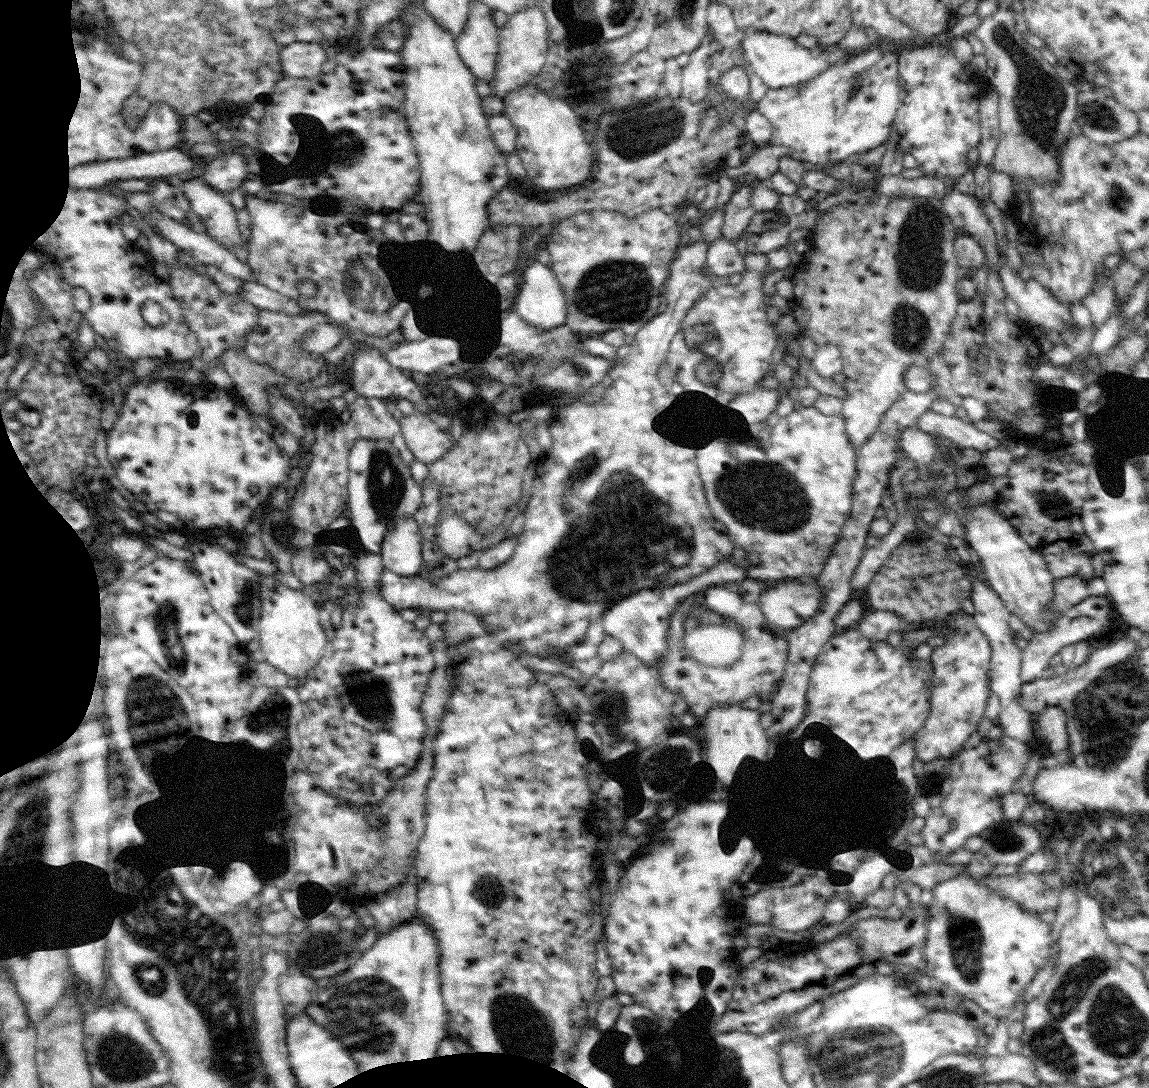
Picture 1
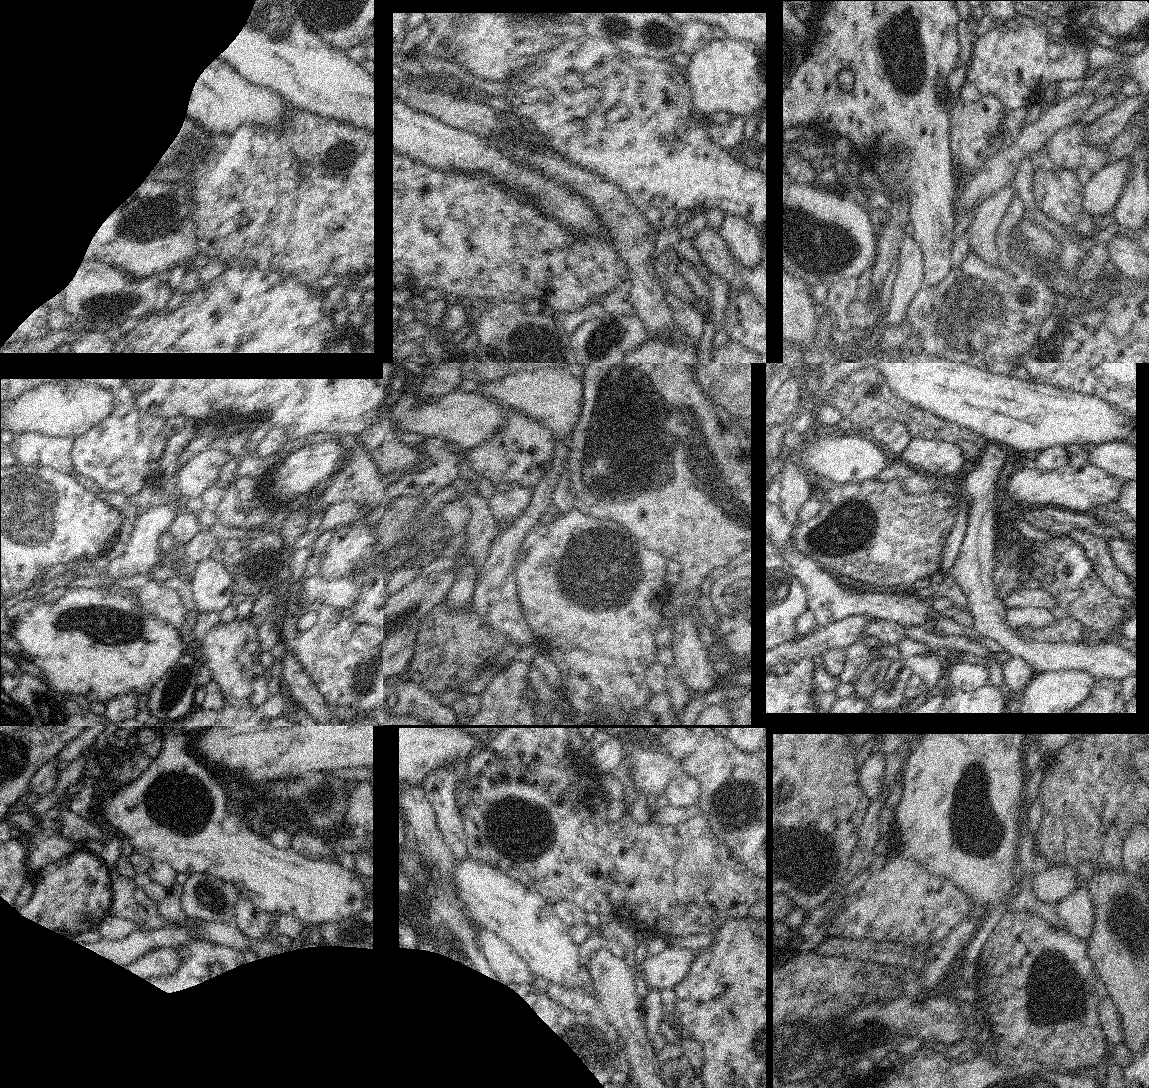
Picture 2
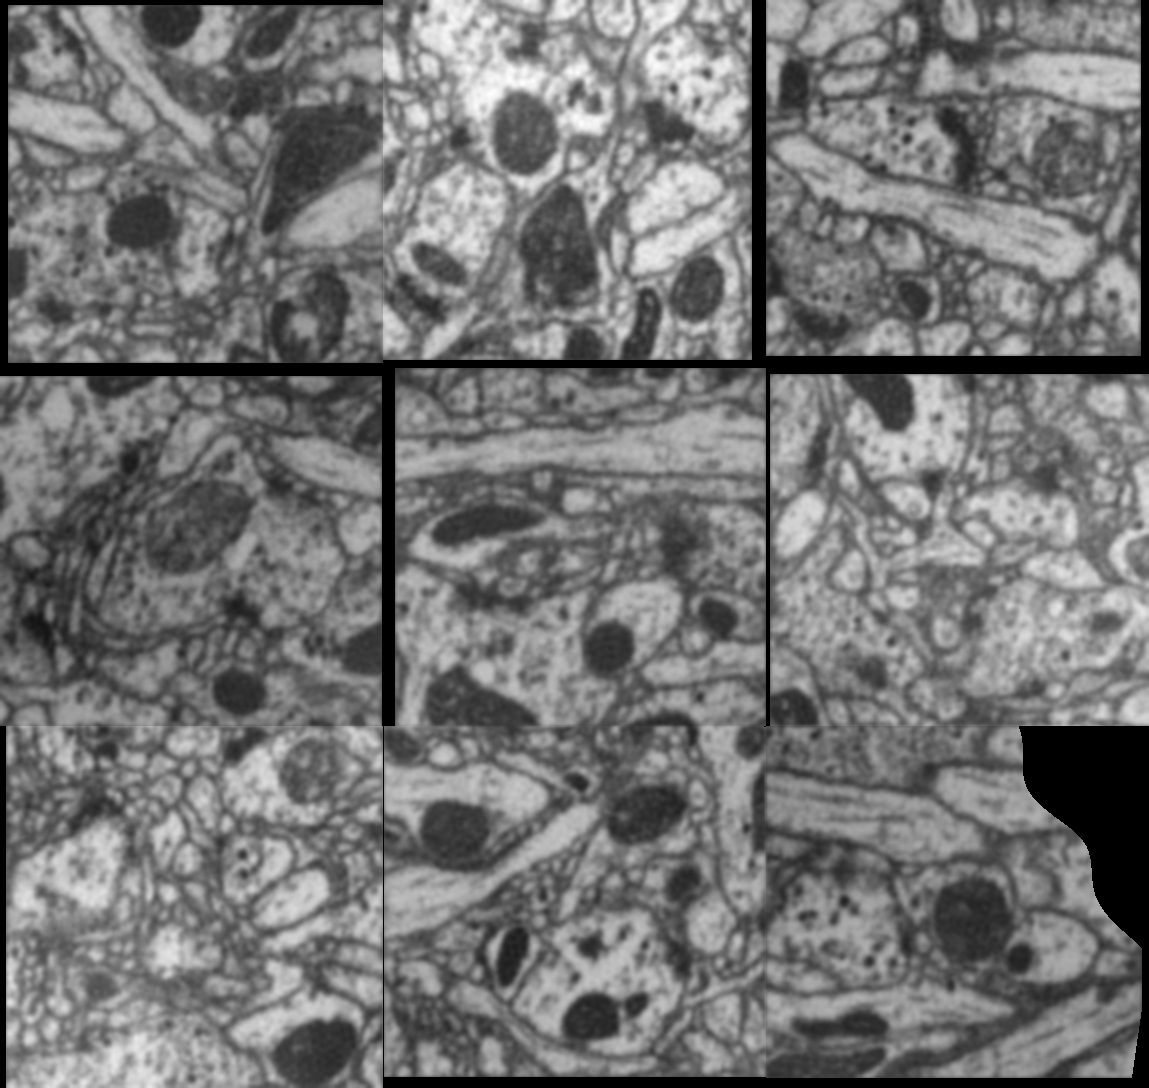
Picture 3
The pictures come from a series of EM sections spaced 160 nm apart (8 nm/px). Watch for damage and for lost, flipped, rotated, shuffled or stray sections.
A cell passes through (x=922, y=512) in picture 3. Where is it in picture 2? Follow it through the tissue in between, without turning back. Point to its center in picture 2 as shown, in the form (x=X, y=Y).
(x=968, y=677)

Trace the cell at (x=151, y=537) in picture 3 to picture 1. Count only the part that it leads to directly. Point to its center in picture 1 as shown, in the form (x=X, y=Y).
(x=1105, y=197)

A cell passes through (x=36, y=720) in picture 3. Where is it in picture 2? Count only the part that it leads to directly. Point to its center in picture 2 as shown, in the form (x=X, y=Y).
(x=1050, y=886)

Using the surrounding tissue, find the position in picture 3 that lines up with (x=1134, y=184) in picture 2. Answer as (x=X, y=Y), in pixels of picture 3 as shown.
(x=937, y=340)

